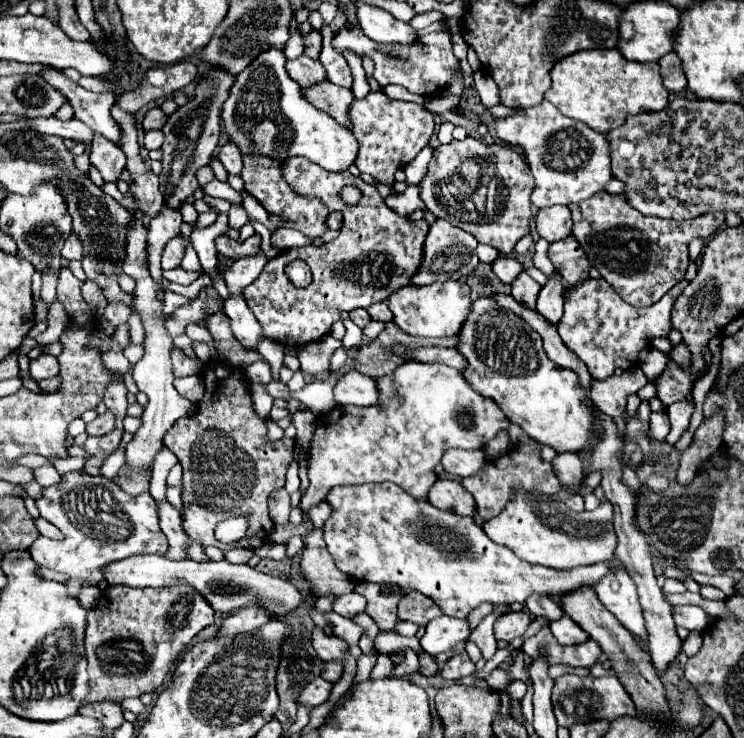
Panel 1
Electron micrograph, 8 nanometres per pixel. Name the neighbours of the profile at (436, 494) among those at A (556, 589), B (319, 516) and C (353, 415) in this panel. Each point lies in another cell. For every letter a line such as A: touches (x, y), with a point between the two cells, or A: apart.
A: touches (449, 510)
B: apart
C: touches (429, 488)

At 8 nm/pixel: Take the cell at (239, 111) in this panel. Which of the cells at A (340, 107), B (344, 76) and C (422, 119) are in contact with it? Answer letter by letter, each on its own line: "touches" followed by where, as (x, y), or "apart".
A: touches (323, 111)
B: apart
C: touches (357, 144)

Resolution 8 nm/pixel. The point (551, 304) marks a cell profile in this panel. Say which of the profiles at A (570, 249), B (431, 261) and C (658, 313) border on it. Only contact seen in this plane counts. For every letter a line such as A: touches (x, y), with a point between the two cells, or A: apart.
A: touches (561, 276)
B: apart
C: touches (562, 310)

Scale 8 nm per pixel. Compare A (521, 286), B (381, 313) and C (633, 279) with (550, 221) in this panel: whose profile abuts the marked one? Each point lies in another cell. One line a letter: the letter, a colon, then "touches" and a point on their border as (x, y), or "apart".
A: apart
B: apart
C: touches (571, 219)

